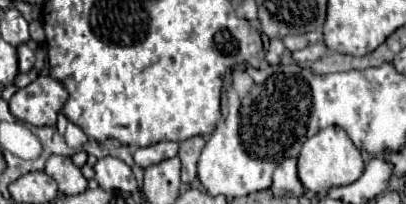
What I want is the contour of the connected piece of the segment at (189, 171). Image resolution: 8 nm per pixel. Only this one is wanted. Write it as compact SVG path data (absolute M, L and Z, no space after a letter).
M193 137L179 143L179 159L183 165L183 183L189 185L197 177L197 159L205 147L205 137Z

